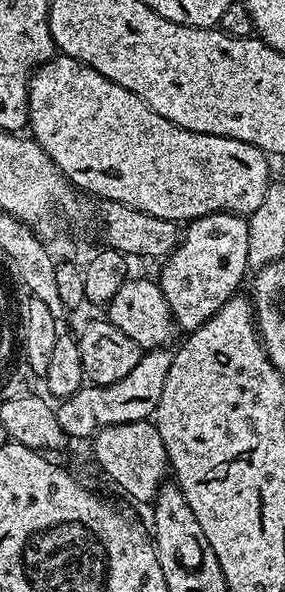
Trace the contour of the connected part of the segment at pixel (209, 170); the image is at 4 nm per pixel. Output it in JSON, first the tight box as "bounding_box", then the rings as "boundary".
{"bounding_box":[27,55,269,223],"boundary":[[[56,55],[51,60],[43,62],[38,69],[32,72],[31,79],[27,82],[27,119],[30,136],[46,151],[49,159],[53,159],[53,163],[62,171],[64,177],[71,182],[76,190],[82,191],[84,189],[85,192],[92,193],[95,199],[125,203],[125,207],[145,211],[145,215],[157,215],[157,219],[188,223],[210,213],[248,215],[261,205],[269,184],[269,176],[267,177],[269,157],[262,149],[232,137],[209,135],[208,133],[189,131],[185,127],[177,127],[169,119],[157,115],[157,111],[150,109],[133,91],[125,91],[125,87],[105,79],[105,75],[101,75],[93,67],[66,55]]]}

